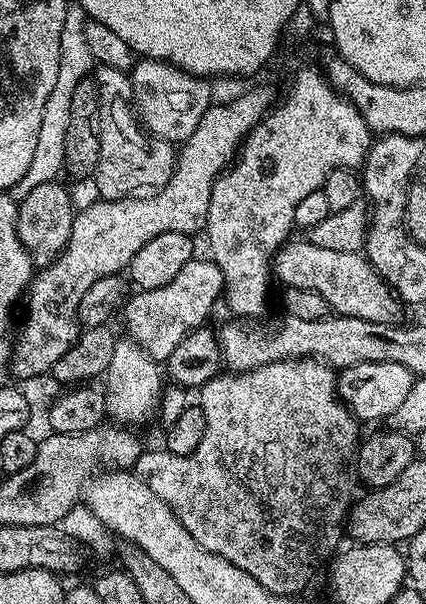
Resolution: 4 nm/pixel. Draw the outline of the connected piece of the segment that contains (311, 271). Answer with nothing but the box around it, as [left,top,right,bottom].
[273,239,396,324]

